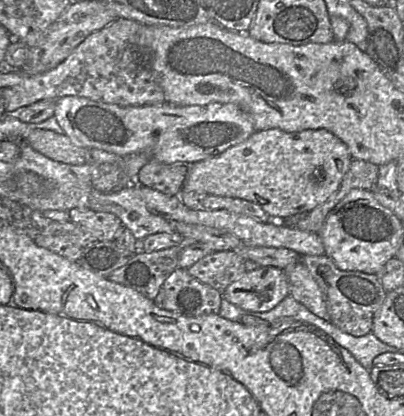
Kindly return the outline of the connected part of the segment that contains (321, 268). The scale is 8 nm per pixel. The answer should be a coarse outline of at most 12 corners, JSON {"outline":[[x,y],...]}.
{"outline":[[301,255],[329,321],[370,333],[387,293],[377,275],[342,271],[326,255]]}

